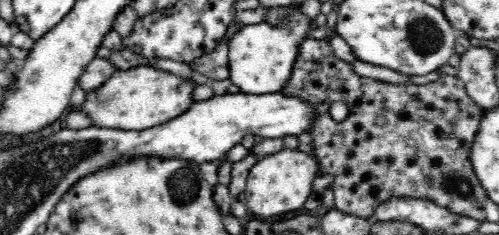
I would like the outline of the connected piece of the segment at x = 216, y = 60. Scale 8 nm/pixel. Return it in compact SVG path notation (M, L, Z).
M231 25L224 35L224 39L218 43L218 46L210 53L206 55L198 55L194 57L192 61L188 61L188 66L202 75L211 78L216 81L224 81L229 79L228 74L228 51L230 39L234 36L234 33L242 27L241 25Z

